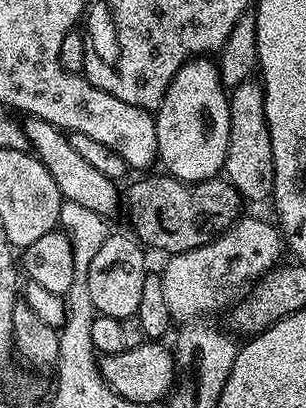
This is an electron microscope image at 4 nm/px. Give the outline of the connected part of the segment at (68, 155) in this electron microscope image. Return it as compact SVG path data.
M35 118L25 119L23 125L29 149L42 161L46 170L50 170L50 178L54 178L61 197L70 202L78 202L79 205L86 206L87 209L102 217L112 218L116 207L119 204L121 207L122 204L121 189L120 192L116 189L117 181L102 174L97 167L90 166L90 162L86 162L86 158L82 158L78 150L74 150L71 139L66 135L64 129L56 128L50 122Z

